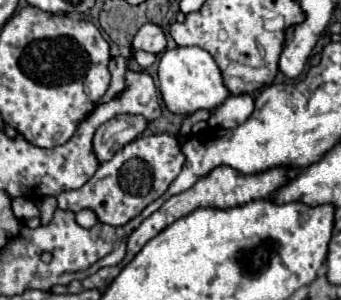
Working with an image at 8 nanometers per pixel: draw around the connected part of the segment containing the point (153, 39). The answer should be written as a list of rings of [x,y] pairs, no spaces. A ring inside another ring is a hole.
[[[144,24],[138,34],[132,40],[132,46],[136,50],[146,50],[152,54],[160,54],[166,50],[166,36],[164,30],[156,24]]]

